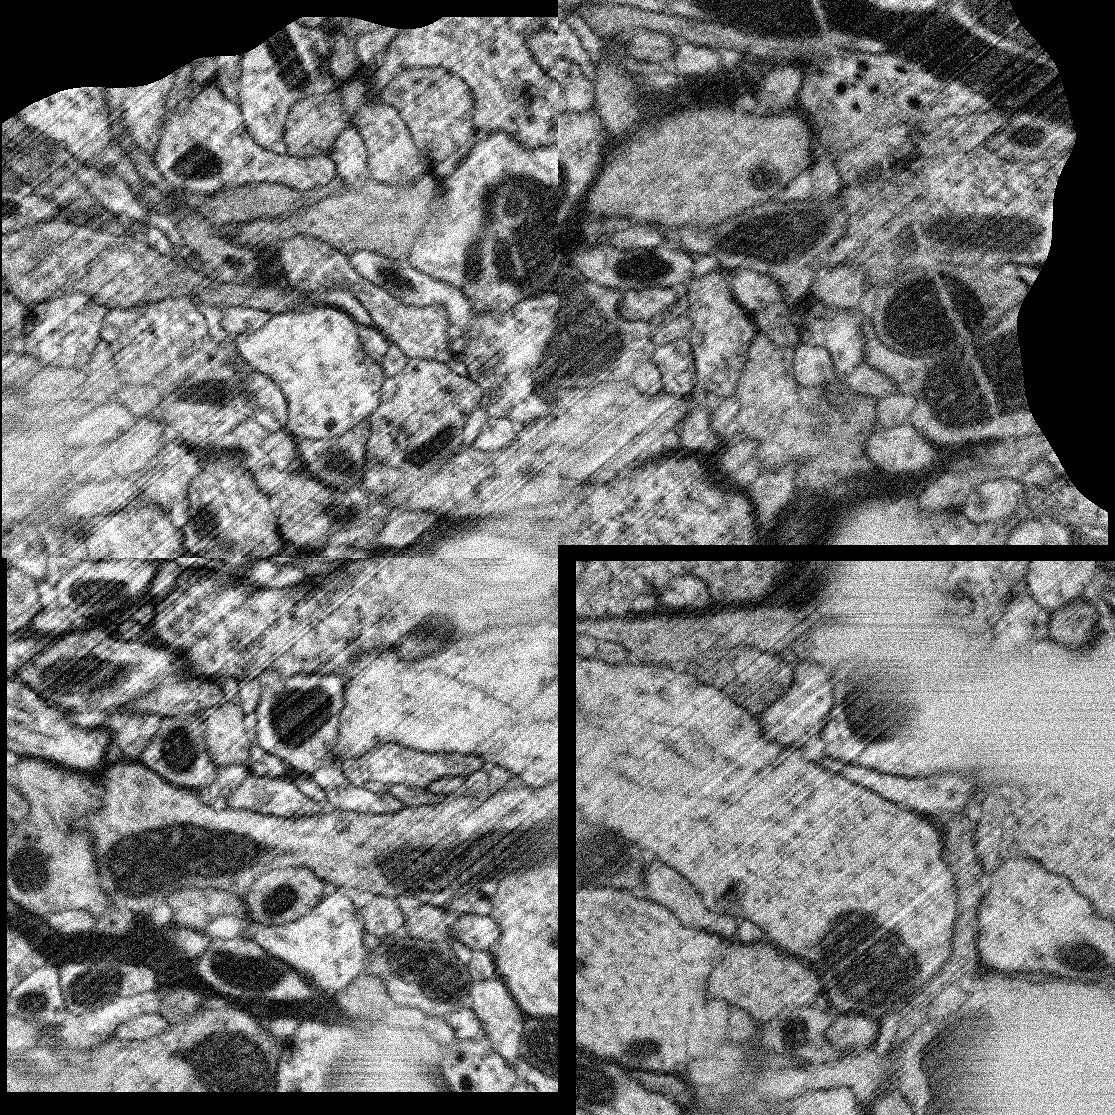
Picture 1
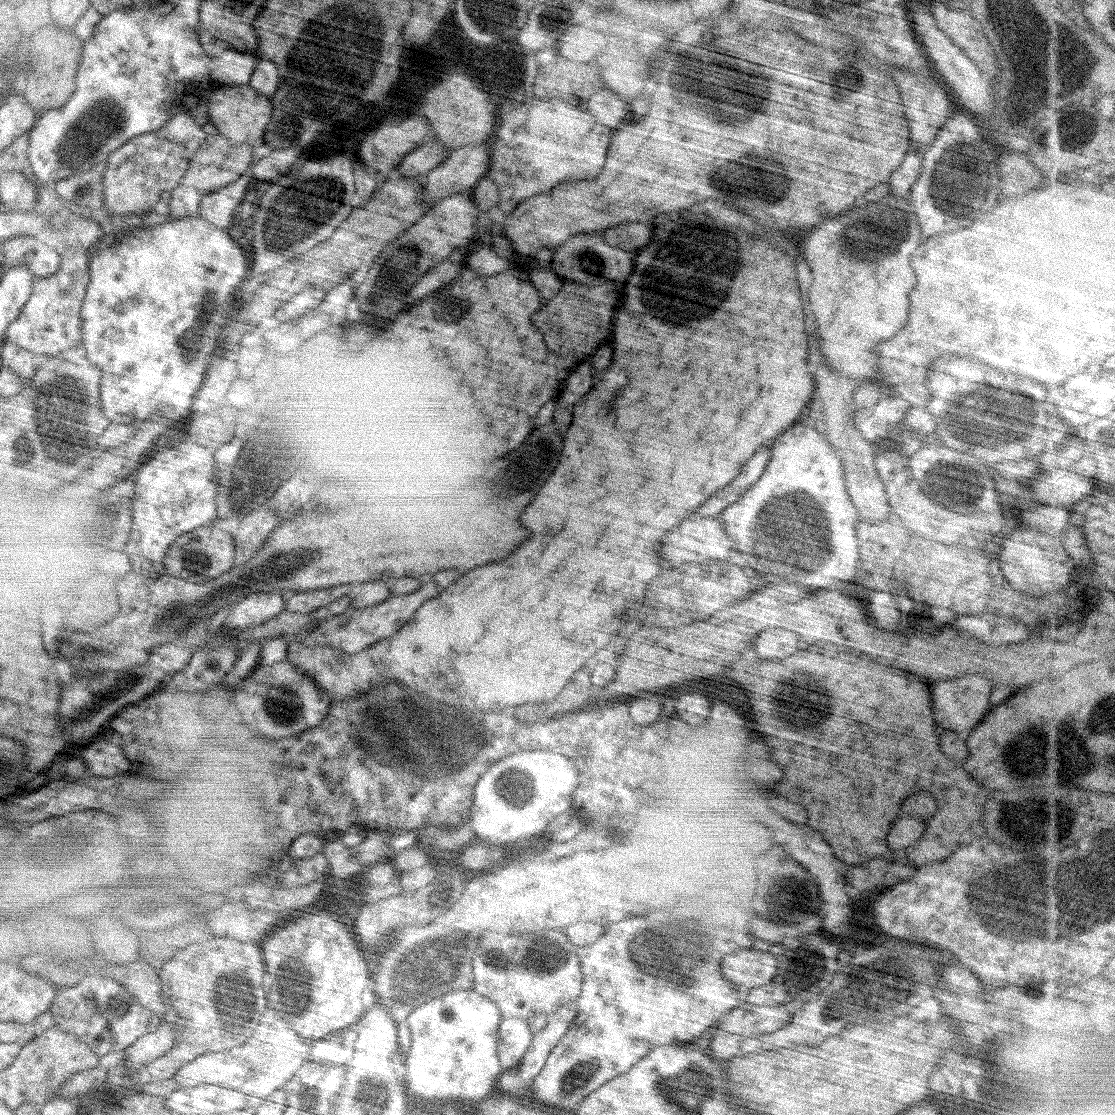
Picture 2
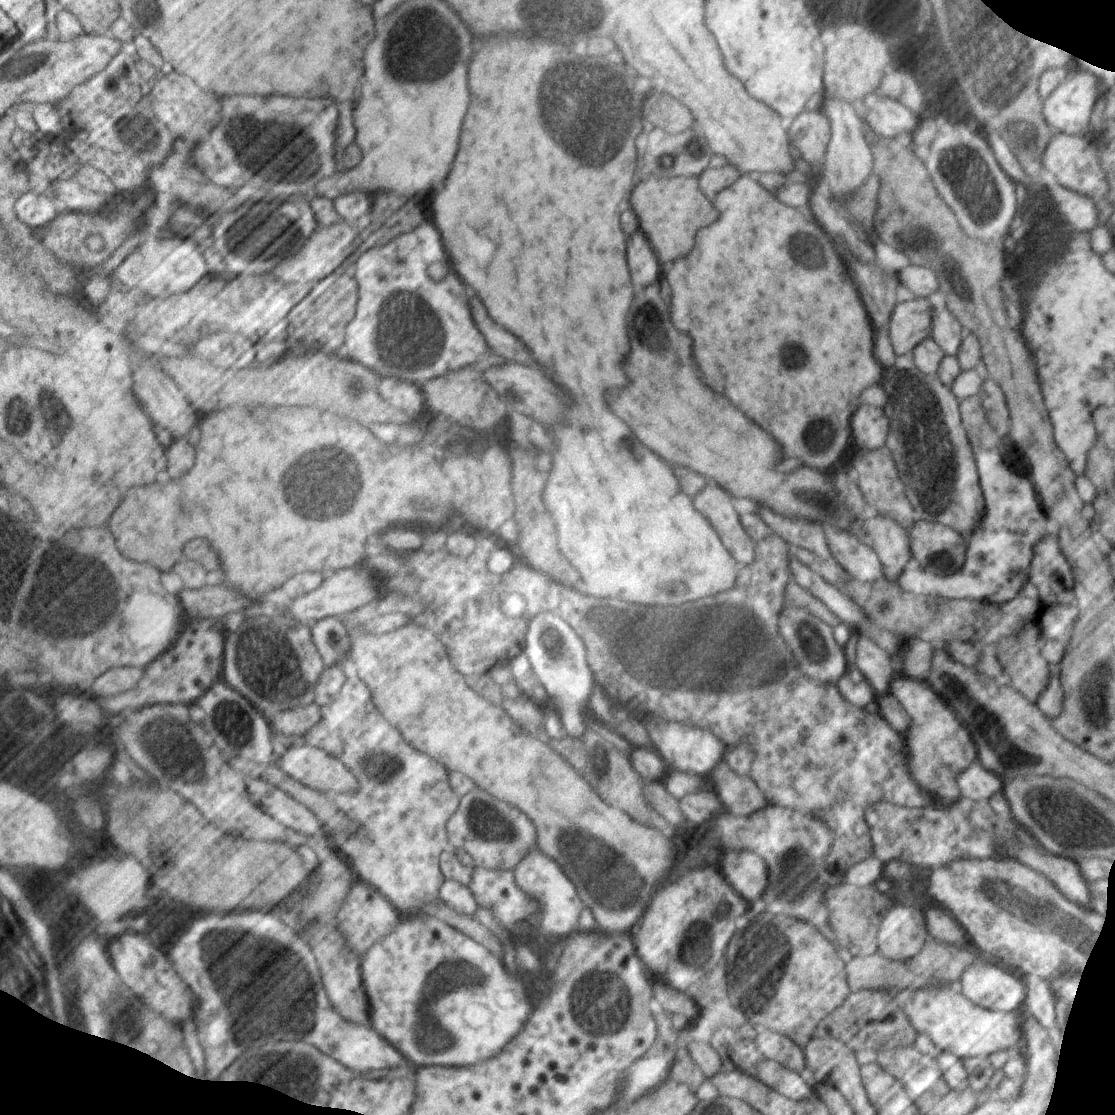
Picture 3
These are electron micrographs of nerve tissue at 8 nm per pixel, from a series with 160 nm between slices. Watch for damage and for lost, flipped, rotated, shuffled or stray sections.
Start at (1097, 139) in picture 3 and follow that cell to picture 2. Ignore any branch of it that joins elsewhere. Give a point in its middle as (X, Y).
(216, 164)

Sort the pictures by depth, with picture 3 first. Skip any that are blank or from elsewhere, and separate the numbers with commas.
3, 2, 1

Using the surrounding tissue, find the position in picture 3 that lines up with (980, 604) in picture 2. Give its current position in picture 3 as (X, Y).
(194, 332)

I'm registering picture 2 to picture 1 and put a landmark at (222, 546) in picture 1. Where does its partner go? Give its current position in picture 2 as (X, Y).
(294, 937)

